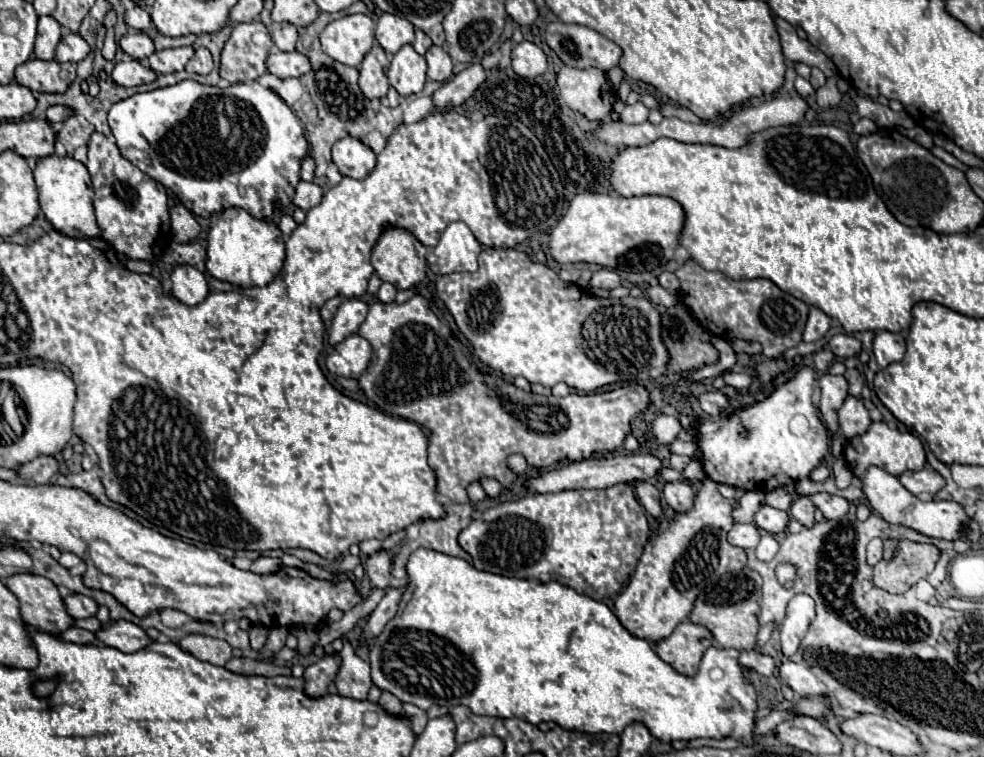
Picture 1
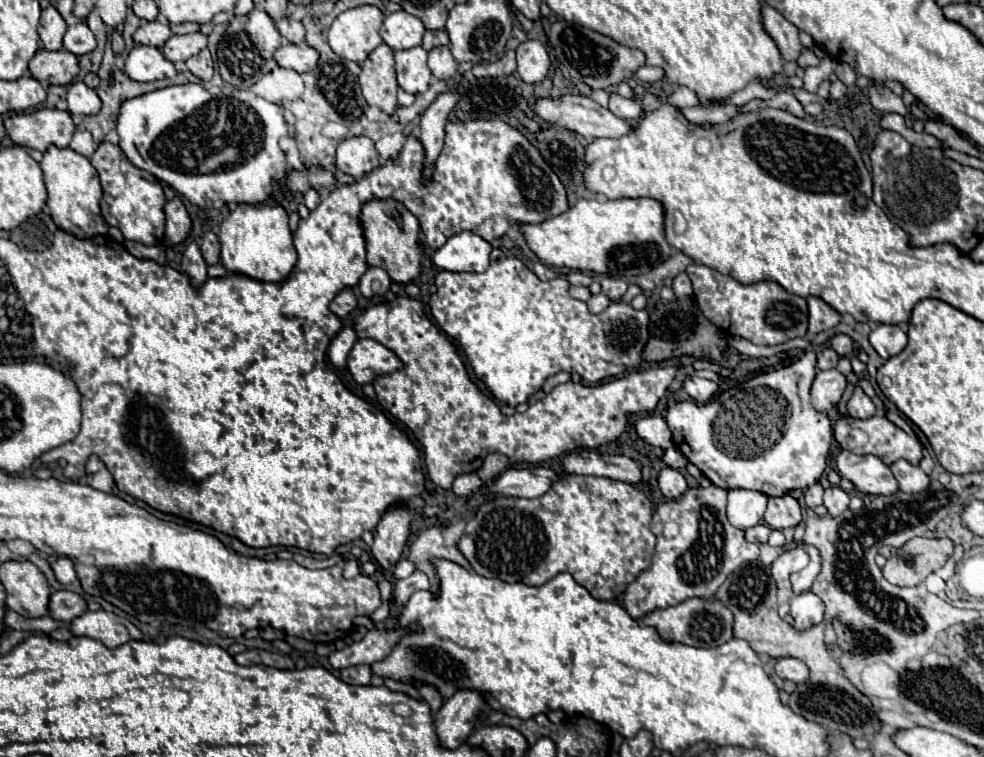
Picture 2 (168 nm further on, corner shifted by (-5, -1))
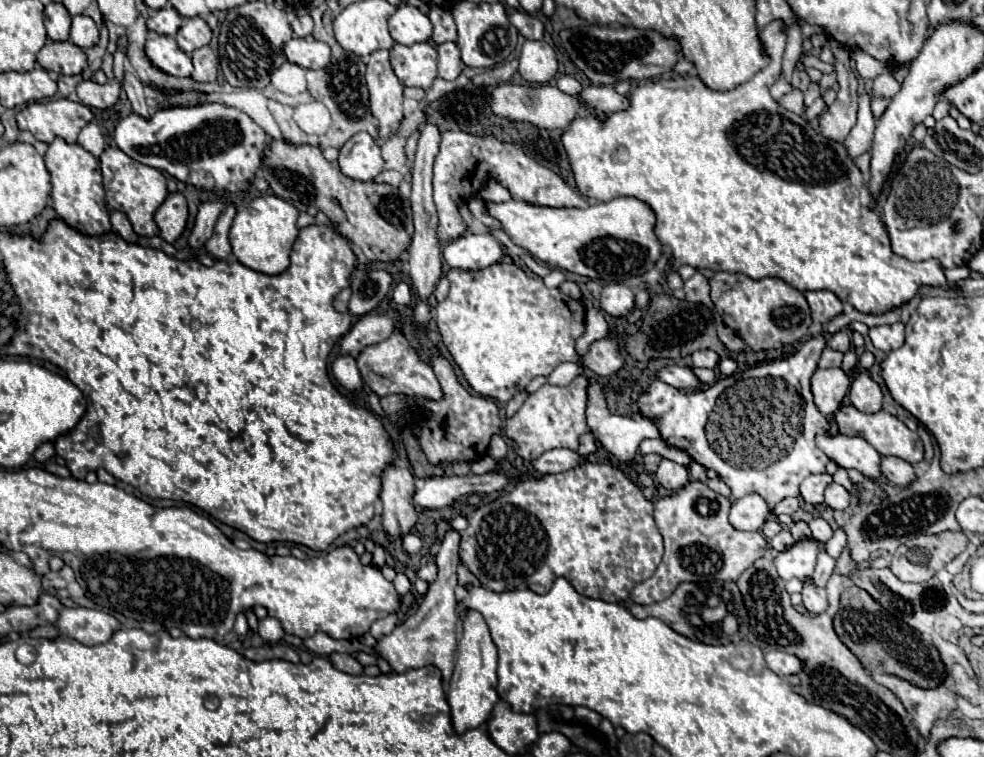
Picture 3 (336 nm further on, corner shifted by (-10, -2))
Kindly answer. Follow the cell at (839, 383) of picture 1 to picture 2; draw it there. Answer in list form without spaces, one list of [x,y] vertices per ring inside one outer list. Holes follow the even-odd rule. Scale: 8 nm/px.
[[[818,371],[814,383],[812,383],[812,405],[818,411],[830,411],[832,407],[838,405],[842,393],[846,389],[846,377],[836,371]]]

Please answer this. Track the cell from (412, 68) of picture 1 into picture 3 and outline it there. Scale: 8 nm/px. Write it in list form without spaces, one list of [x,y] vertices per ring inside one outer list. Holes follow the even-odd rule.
[[[431,42],[413,46],[393,44],[389,50],[391,68],[403,86],[429,88],[437,78],[437,50]]]

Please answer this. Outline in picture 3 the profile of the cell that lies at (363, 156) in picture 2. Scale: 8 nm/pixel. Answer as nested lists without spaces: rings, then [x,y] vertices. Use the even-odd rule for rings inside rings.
[[[367,132],[351,136],[339,152],[339,168],[345,176],[369,182],[383,172],[381,150]]]

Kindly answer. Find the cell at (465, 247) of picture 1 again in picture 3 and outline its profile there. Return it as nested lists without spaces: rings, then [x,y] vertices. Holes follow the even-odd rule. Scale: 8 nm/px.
[[[463,234],[447,244],[443,258],[451,268],[483,270],[503,260],[503,246],[491,234]]]

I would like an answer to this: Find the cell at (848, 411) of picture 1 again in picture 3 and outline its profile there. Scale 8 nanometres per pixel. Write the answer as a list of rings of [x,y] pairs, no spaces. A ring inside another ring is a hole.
[[[861,372],[851,384],[849,400],[857,410],[873,414],[881,410],[883,392],[881,392],[881,386],[875,380],[871,380],[867,372]]]

